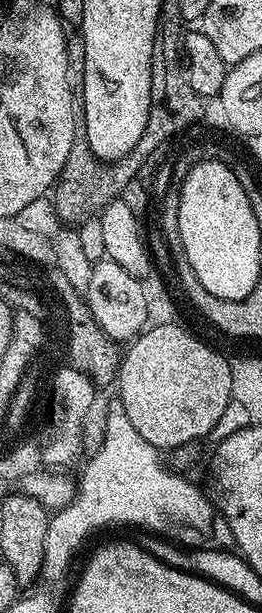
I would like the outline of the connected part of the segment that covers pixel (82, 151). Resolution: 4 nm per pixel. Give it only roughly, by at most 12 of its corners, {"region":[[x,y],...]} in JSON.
{"region":[[62,24],[75,137],[51,200],[78,225],[138,177],[135,150],[114,163],[93,154],[82,101],[86,46]]}

